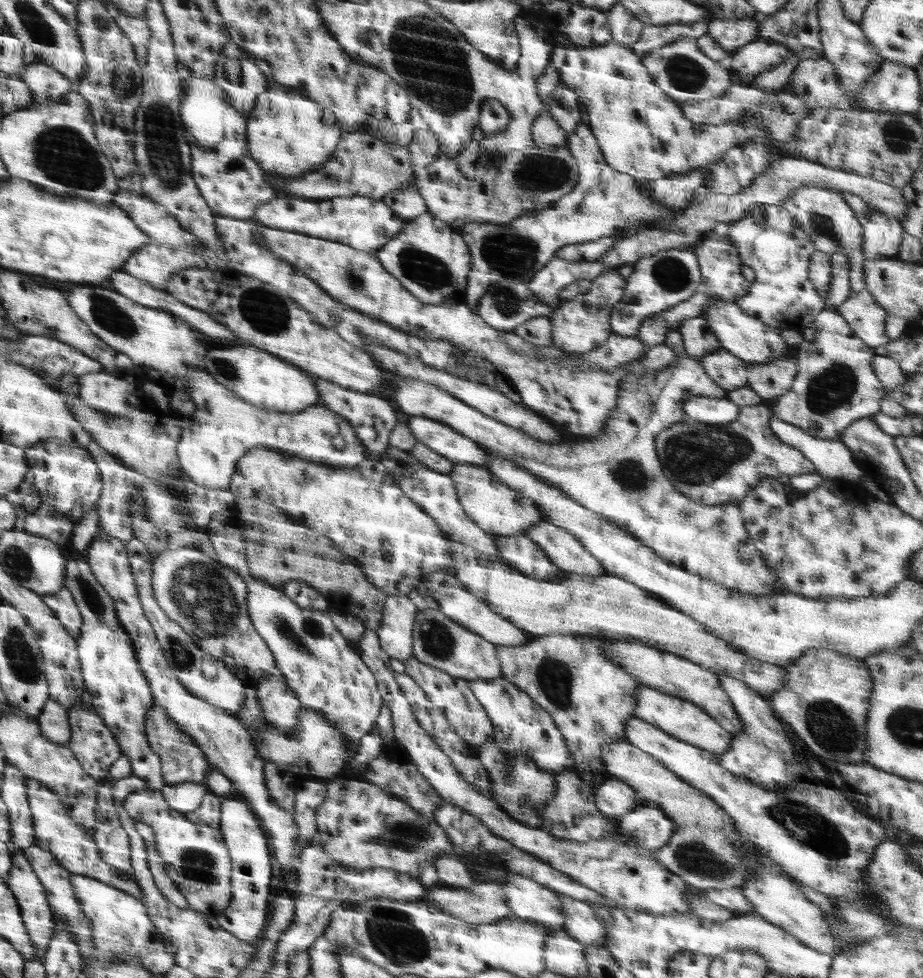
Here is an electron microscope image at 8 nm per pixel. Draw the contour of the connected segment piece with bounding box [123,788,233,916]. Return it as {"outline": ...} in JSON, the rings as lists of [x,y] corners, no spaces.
{"outline":[[[144,789],[131,794],[123,804],[124,810],[134,818],[148,824],[154,831],[155,847],[164,863],[165,873],[174,881],[178,890],[189,904],[188,908],[219,916],[230,904],[230,857],[226,850],[224,835],[208,825],[196,822],[191,816],[182,814],[170,807],[160,790]]]}

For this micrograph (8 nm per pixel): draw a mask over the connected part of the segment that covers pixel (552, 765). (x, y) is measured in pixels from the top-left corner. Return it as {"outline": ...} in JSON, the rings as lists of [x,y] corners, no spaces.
{"outline":[[[504,677],[494,680],[474,680],[469,686],[478,702],[485,707],[493,723],[493,742],[506,753],[521,750],[537,763],[538,768],[548,772],[569,770],[575,760],[571,755],[565,736],[553,721],[551,714],[535,702],[534,698]]]}

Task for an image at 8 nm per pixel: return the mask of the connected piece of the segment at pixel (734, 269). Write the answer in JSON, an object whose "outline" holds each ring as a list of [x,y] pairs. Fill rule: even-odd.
{"outline":[[[705,232],[700,239],[700,244],[696,244],[692,251],[699,261],[703,291],[728,302],[738,300],[748,294],[751,282],[742,276],[740,269],[744,264],[741,263],[739,250],[728,237]]]}

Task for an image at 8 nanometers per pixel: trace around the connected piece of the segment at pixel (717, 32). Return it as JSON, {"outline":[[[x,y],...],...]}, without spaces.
{"outline":[[[757,11],[754,19],[714,19],[708,23],[706,35],[727,52],[734,52],[760,39],[760,24],[765,16]]]}

